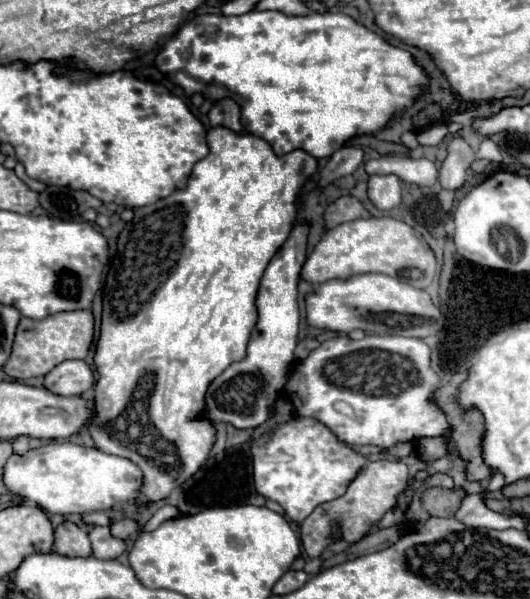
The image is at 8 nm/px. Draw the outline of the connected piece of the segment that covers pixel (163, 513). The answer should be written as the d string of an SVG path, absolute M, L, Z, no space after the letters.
M166 504L166 506L162 506L162 508L158 508L158 510L156 510L156 514L150 518L150 522L146 524L146 528L144 528L144 530L156 530L162 522L166 522L166 520L170 520L170 518L176 518L178 514L180 514L180 510L178 510L176 506Z

